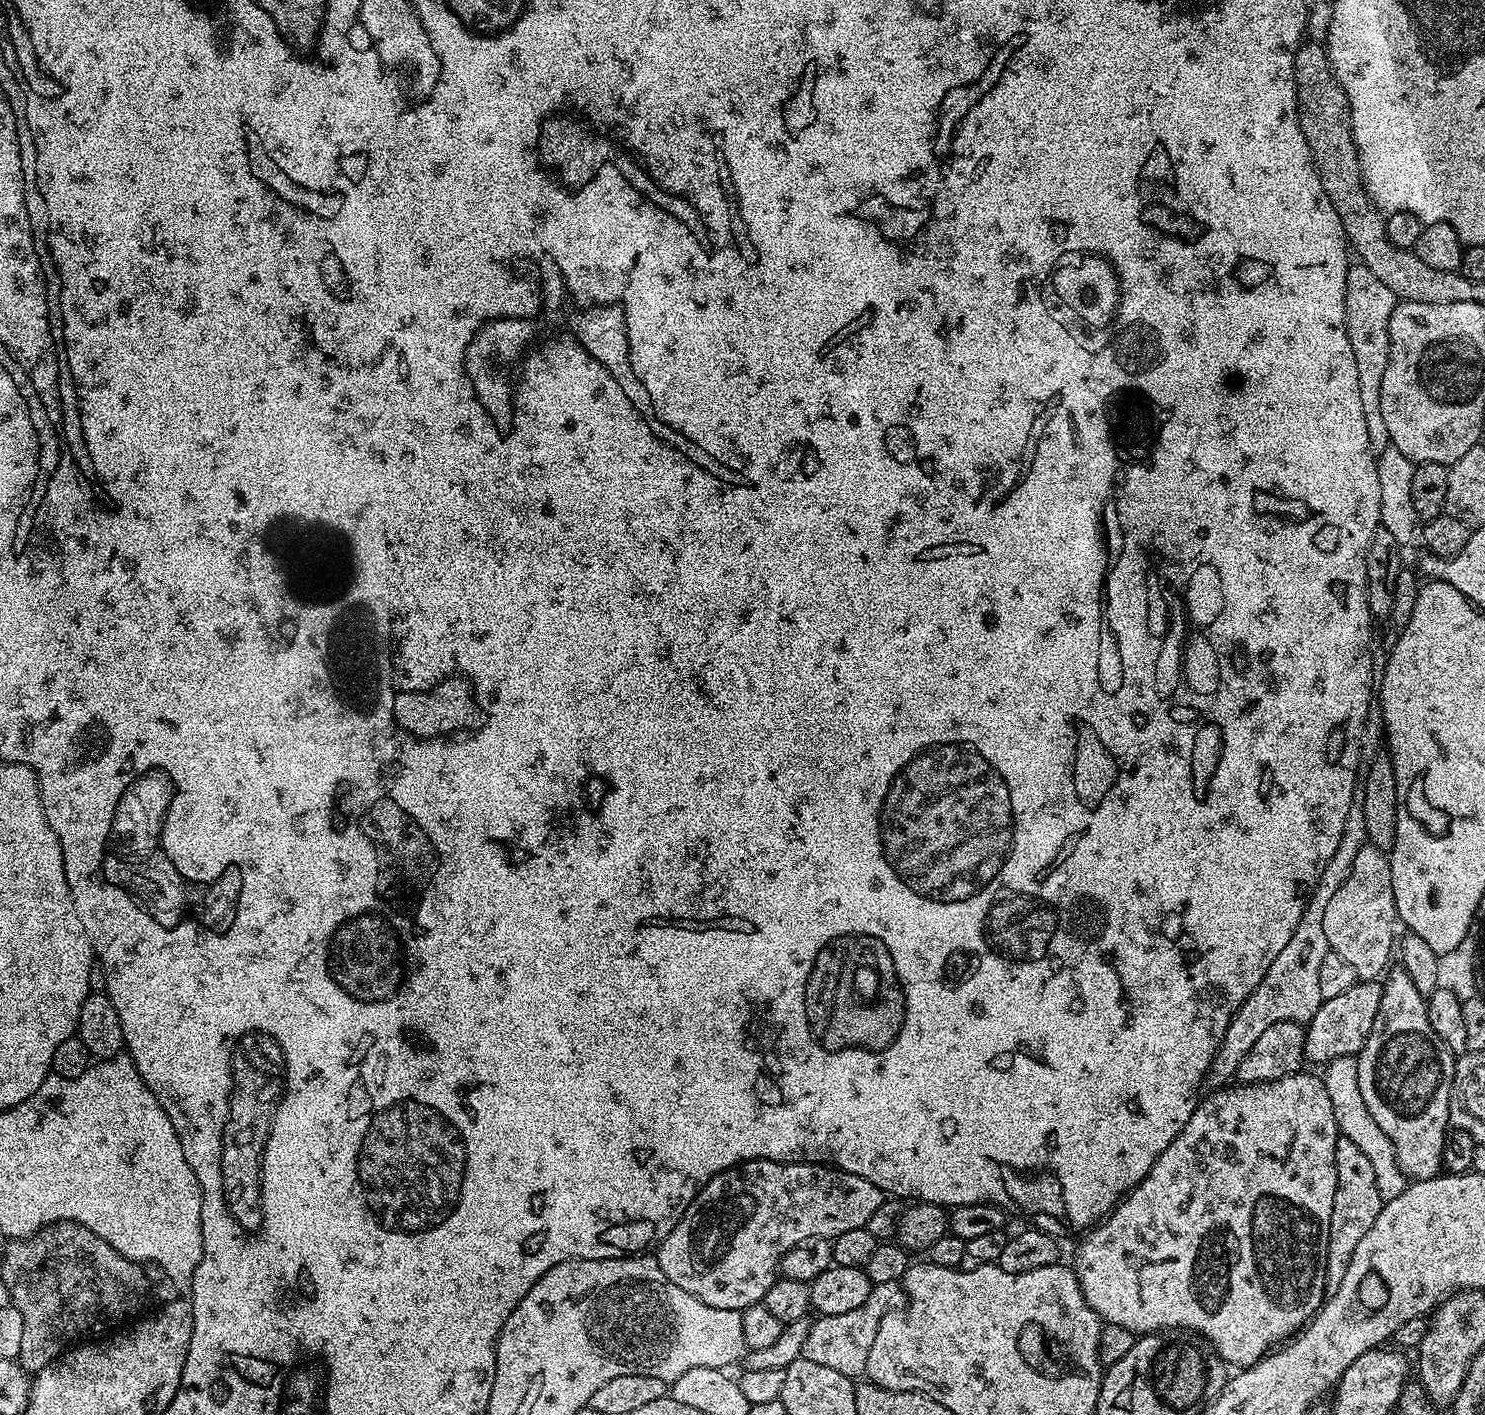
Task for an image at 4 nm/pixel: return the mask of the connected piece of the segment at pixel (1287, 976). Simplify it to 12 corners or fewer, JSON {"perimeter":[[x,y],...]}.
{"perimeter":[[1357,798],[1290,942],[1234,1014],[1206,1080],[1227,1085],[1274,1022],[1307,1025],[1322,917],[1367,843]]}

